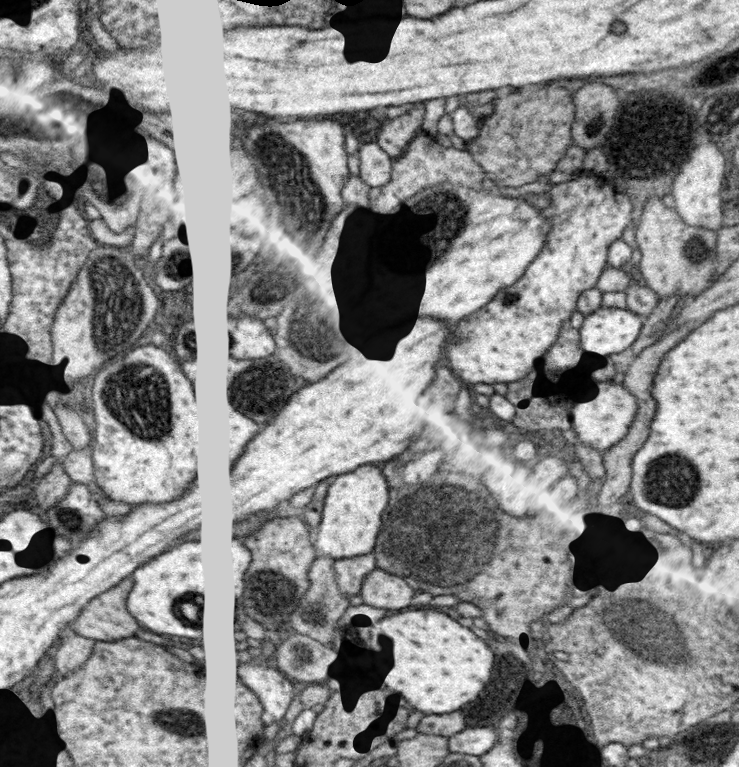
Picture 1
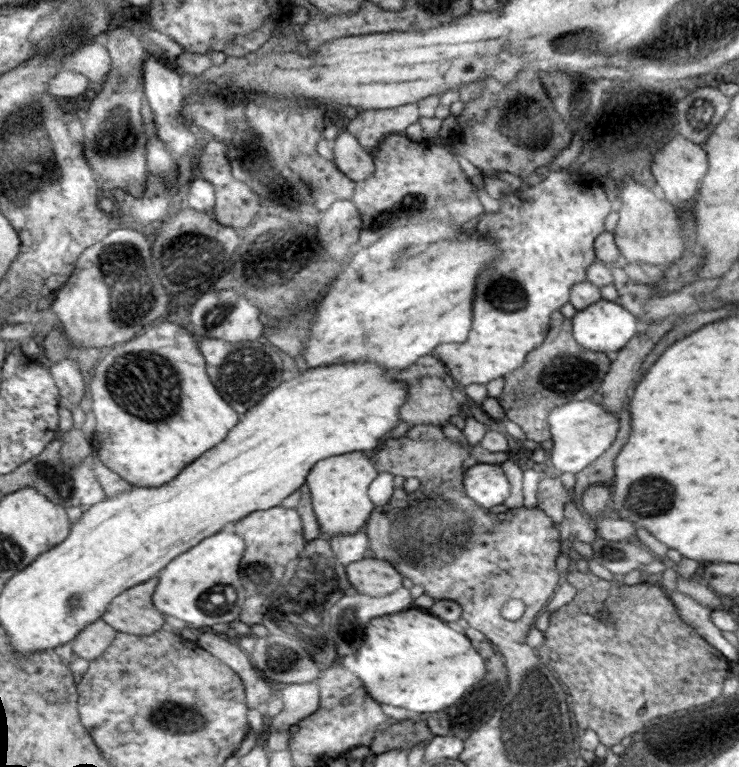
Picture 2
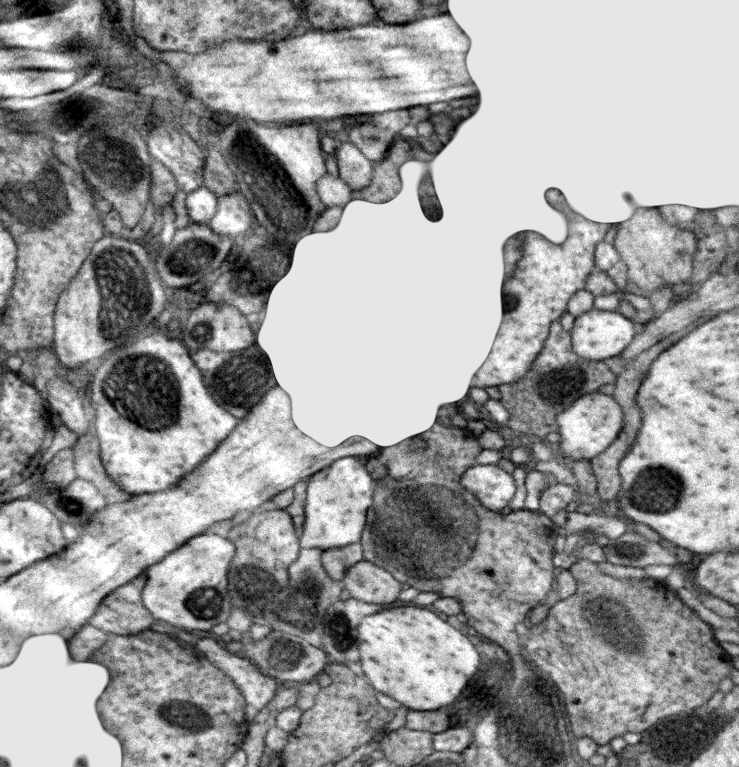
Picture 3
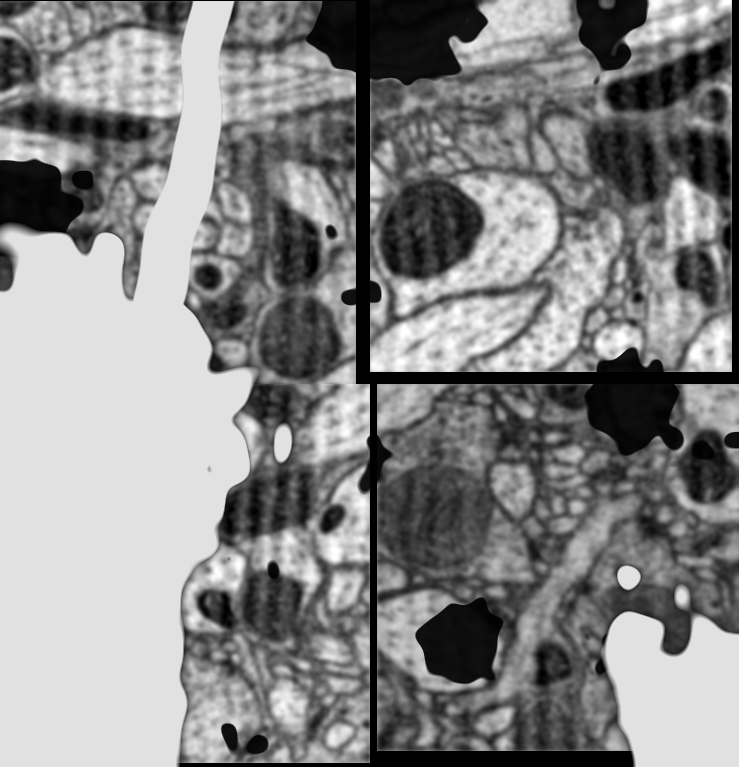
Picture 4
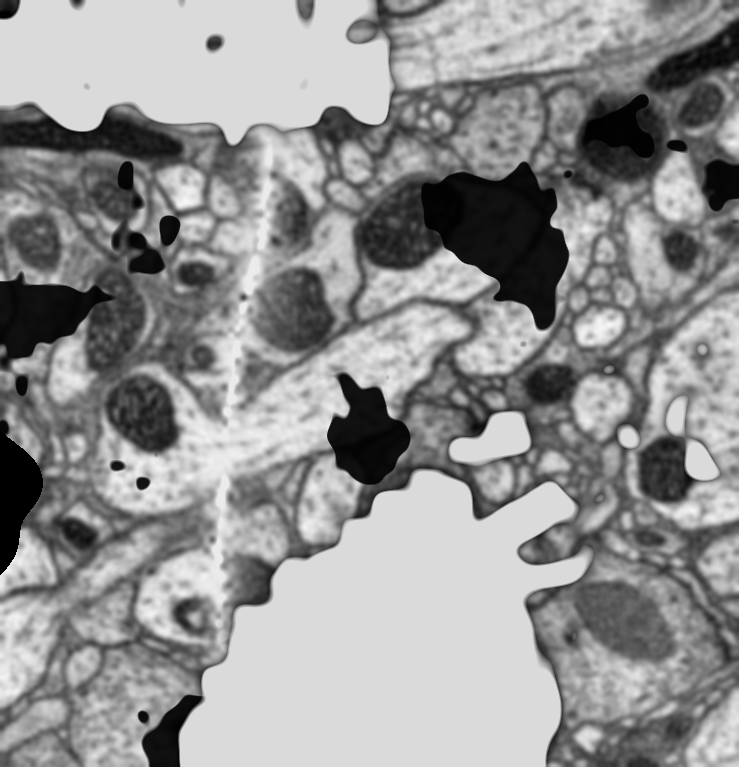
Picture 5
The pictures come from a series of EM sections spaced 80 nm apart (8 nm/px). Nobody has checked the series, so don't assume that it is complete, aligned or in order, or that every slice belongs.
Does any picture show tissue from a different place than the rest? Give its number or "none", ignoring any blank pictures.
none

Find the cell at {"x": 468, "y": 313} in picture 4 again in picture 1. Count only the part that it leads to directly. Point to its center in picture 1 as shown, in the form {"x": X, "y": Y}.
{"x": 372, "y": 409}

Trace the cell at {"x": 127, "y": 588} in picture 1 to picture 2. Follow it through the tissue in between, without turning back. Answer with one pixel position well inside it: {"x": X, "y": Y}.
{"x": 133, "y": 613}

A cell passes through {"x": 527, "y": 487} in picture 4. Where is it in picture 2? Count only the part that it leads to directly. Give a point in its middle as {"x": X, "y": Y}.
{"x": 486, "y": 484}

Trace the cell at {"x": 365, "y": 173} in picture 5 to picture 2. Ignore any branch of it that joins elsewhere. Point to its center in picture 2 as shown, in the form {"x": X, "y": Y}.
{"x": 349, "y": 156}

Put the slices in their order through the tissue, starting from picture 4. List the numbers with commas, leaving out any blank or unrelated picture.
4, 5, 1, 3, 2

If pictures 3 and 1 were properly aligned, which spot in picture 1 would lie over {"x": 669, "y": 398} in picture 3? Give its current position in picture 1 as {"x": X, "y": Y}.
{"x": 679, "y": 392}

